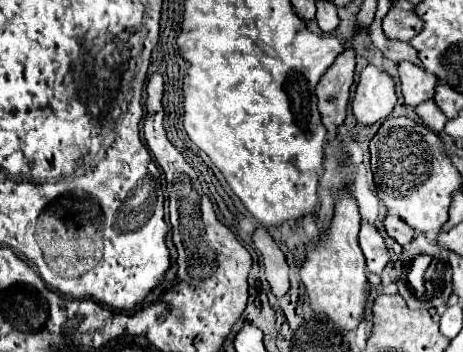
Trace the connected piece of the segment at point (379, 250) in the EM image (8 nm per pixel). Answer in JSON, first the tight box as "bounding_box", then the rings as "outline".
{"bounding_box":[359,222,389,274],"outline":[[[361,222],[361,232],[359,232],[359,246],[365,254],[367,260],[367,268],[373,274],[381,274],[383,268],[389,262],[389,248],[385,244],[385,238],[381,236],[381,232],[377,230],[375,224],[369,222]]]}

